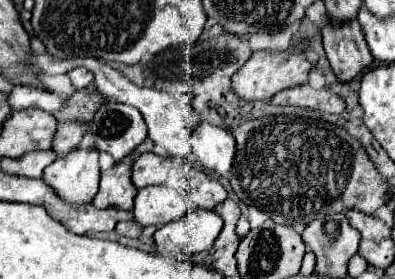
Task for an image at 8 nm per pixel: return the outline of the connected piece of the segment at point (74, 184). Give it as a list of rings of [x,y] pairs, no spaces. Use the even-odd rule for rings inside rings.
[[[76,147],[48,165],[42,179],[68,203],[92,203],[100,181],[98,149]]]

